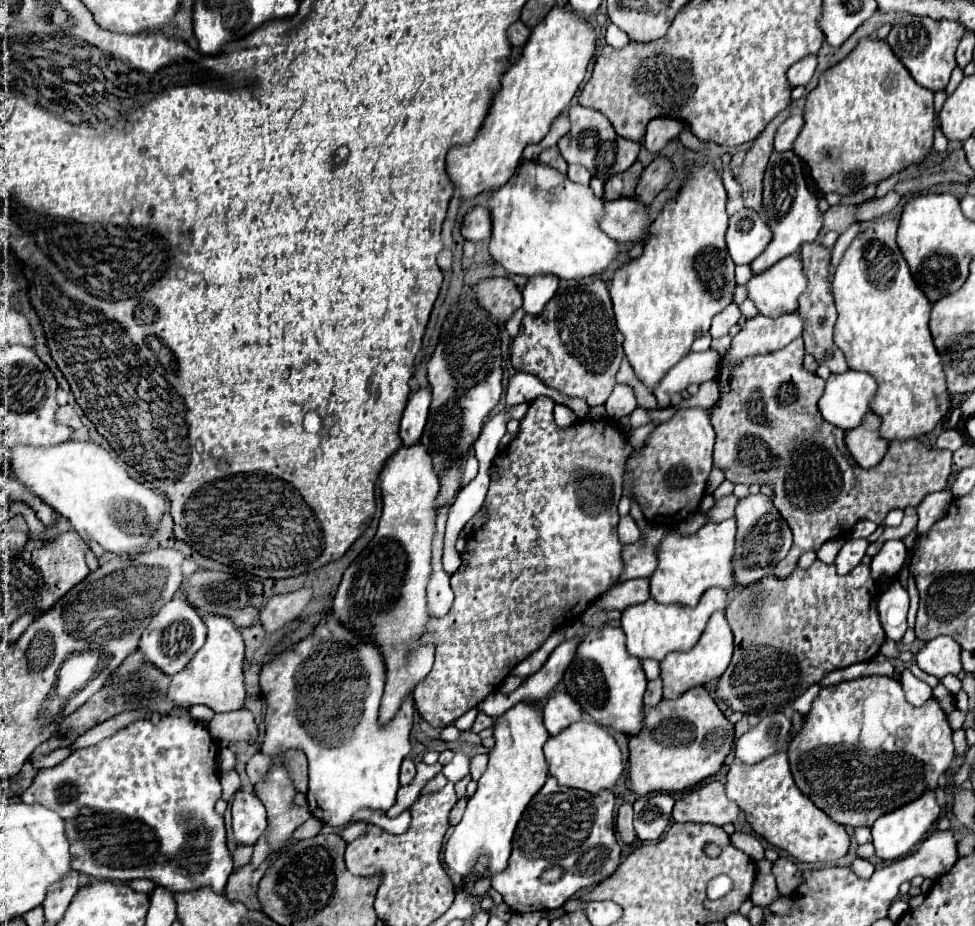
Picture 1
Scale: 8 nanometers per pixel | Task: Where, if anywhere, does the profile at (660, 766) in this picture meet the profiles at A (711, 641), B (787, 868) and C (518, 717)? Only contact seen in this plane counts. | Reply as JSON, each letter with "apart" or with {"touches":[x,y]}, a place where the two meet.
{"A":{"touches":[683,692]},"B":"apart","C":"apart"}

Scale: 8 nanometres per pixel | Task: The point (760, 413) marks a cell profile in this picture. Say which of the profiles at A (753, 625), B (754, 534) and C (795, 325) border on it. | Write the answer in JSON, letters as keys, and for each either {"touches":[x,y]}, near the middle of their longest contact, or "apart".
{"A":{"touches":[786,577]},"B":{"touches":[789,529]},"C":{"touches":[761,354]}}

